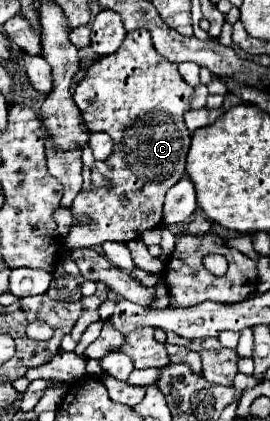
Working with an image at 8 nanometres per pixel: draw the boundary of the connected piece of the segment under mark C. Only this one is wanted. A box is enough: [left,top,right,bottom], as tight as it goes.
[65,29,193,249]

